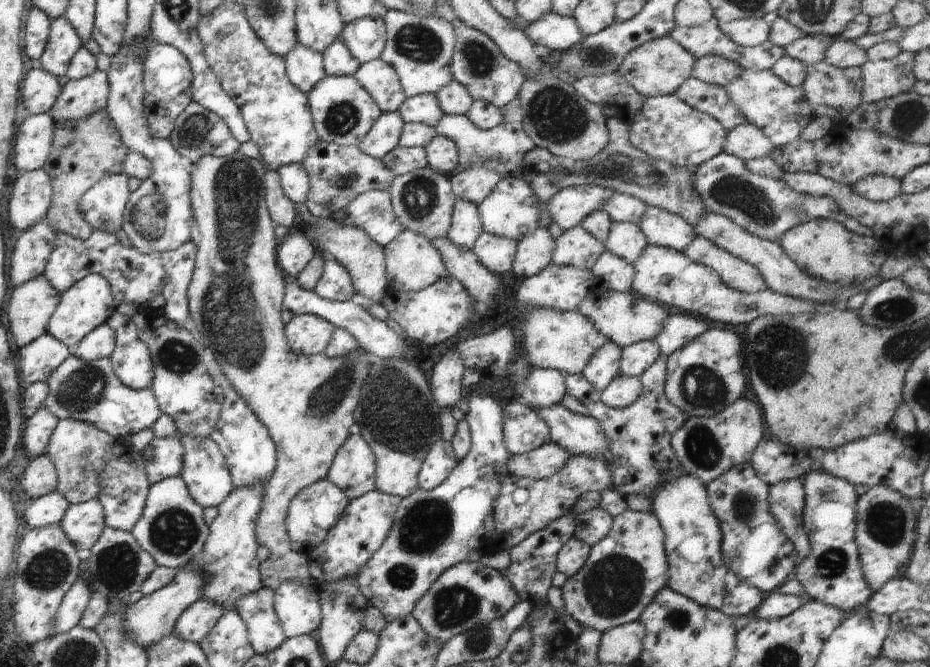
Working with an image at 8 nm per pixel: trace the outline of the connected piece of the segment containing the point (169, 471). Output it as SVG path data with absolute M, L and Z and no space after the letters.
M178 436L154 437L140 454L144 457L146 476L152 485L167 478L181 476L184 449Z

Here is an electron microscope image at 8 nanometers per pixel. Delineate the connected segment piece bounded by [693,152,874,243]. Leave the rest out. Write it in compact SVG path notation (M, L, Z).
M722 152L697 166L693 188L699 193L700 200L705 203L708 211L724 215L747 233L773 243L779 243L792 227L816 219L836 221L860 236L874 236L873 231L845 213L833 198L802 194L792 190L783 178L771 179L752 174L745 161L730 153Z

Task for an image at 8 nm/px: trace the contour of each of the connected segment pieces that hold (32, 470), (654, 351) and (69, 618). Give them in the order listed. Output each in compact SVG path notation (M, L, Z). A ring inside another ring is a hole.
M46 453L28 463L21 479L24 492L32 499L56 491L57 484L56 469Z
M651 340L627 346L621 350L620 374L624 377L643 378L645 370L661 355L658 345Z
M78 578L64 595L63 601L58 607L53 623L55 626L54 635L68 632L80 622L82 613L86 610L91 596L90 589L84 583L84 579Z

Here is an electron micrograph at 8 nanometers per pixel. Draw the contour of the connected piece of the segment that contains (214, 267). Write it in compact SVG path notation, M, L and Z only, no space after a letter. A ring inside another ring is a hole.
M239 150L229 154L228 156L214 156L211 154L203 154L198 160L191 163L191 212L194 213L195 223L198 225L198 232L200 232L201 240L196 247L195 265L192 273L192 278L188 287L187 299L189 304L189 314L194 318L196 324L195 332L208 347L213 360L219 365L225 378L231 382L233 389L246 401L255 415L260 419L260 422L268 429L270 438L274 441L277 454L277 465L274 469L273 475L265 486L263 492L263 506L260 509L259 517L255 524L255 537L260 547L266 547L271 550L271 555L260 563L259 573L261 576L261 583L263 588L270 589L274 592L282 583L299 583L303 587L316 586L308 568L308 556L305 553L298 553L292 550L290 544L290 537L285 527L286 513L289 507L289 502L307 486L320 479L326 479L328 471L332 466L334 457L338 449L344 444L344 441L350 436L350 426L354 424L355 418L353 412L357 407L359 401L359 392L363 385L363 380L367 377L367 370L373 364L361 360L359 354L364 352L360 346L353 353L347 354L344 357L335 359L328 358L324 353L315 355L300 356L289 350L287 338L284 335L285 324L280 317L280 312L284 309L283 298L285 297L285 282L283 281L284 274L279 268L277 261L277 245L276 236L274 235L275 224L268 212L265 198L264 198L264 179L265 168L258 156L247 155L241 153Z

